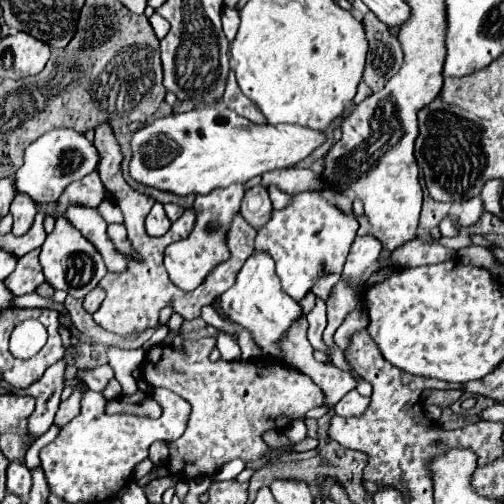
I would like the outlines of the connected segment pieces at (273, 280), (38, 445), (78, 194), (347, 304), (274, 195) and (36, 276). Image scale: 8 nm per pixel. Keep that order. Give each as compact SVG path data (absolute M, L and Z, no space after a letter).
M253 249L245 265L241 267L235 285L227 289L217 301L219 301L221 313L229 315L235 323L251 331L253 339L261 345L263 353L271 357L279 357L279 349L275 347L275 343L283 337L283 331L291 327L291 319L297 319L301 311L299 303L281 289L271 255L267 255L267 251L257 251L257 249Z
M53 424L45 434L43 434L32 443L25 455L25 462L29 470L39 465L40 450L51 443L57 437L59 431L60 429Z
M99 173L87 175L87 179L81 179L79 183L71 183L67 191L59 197L59 215L65 213L67 203L85 203L87 207L97 207L105 197L105 187L101 183Z
M343 279L333 287L333 293L327 297L327 327L323 331L323 343L327 347L335 347L333 335L337 327L345 321L345 317L357 307L359 295L351 293L351 283L343 283Z
M269 187L269 197L271 197L271 203L273 203L273 209L283 209L293 201L293 195L289 195L285 199L285 193L277 187Z
M40 248L33 249L18 260L16 269L5 280L5 286L15 296L35 292L45 281L45 275L39 263Z

